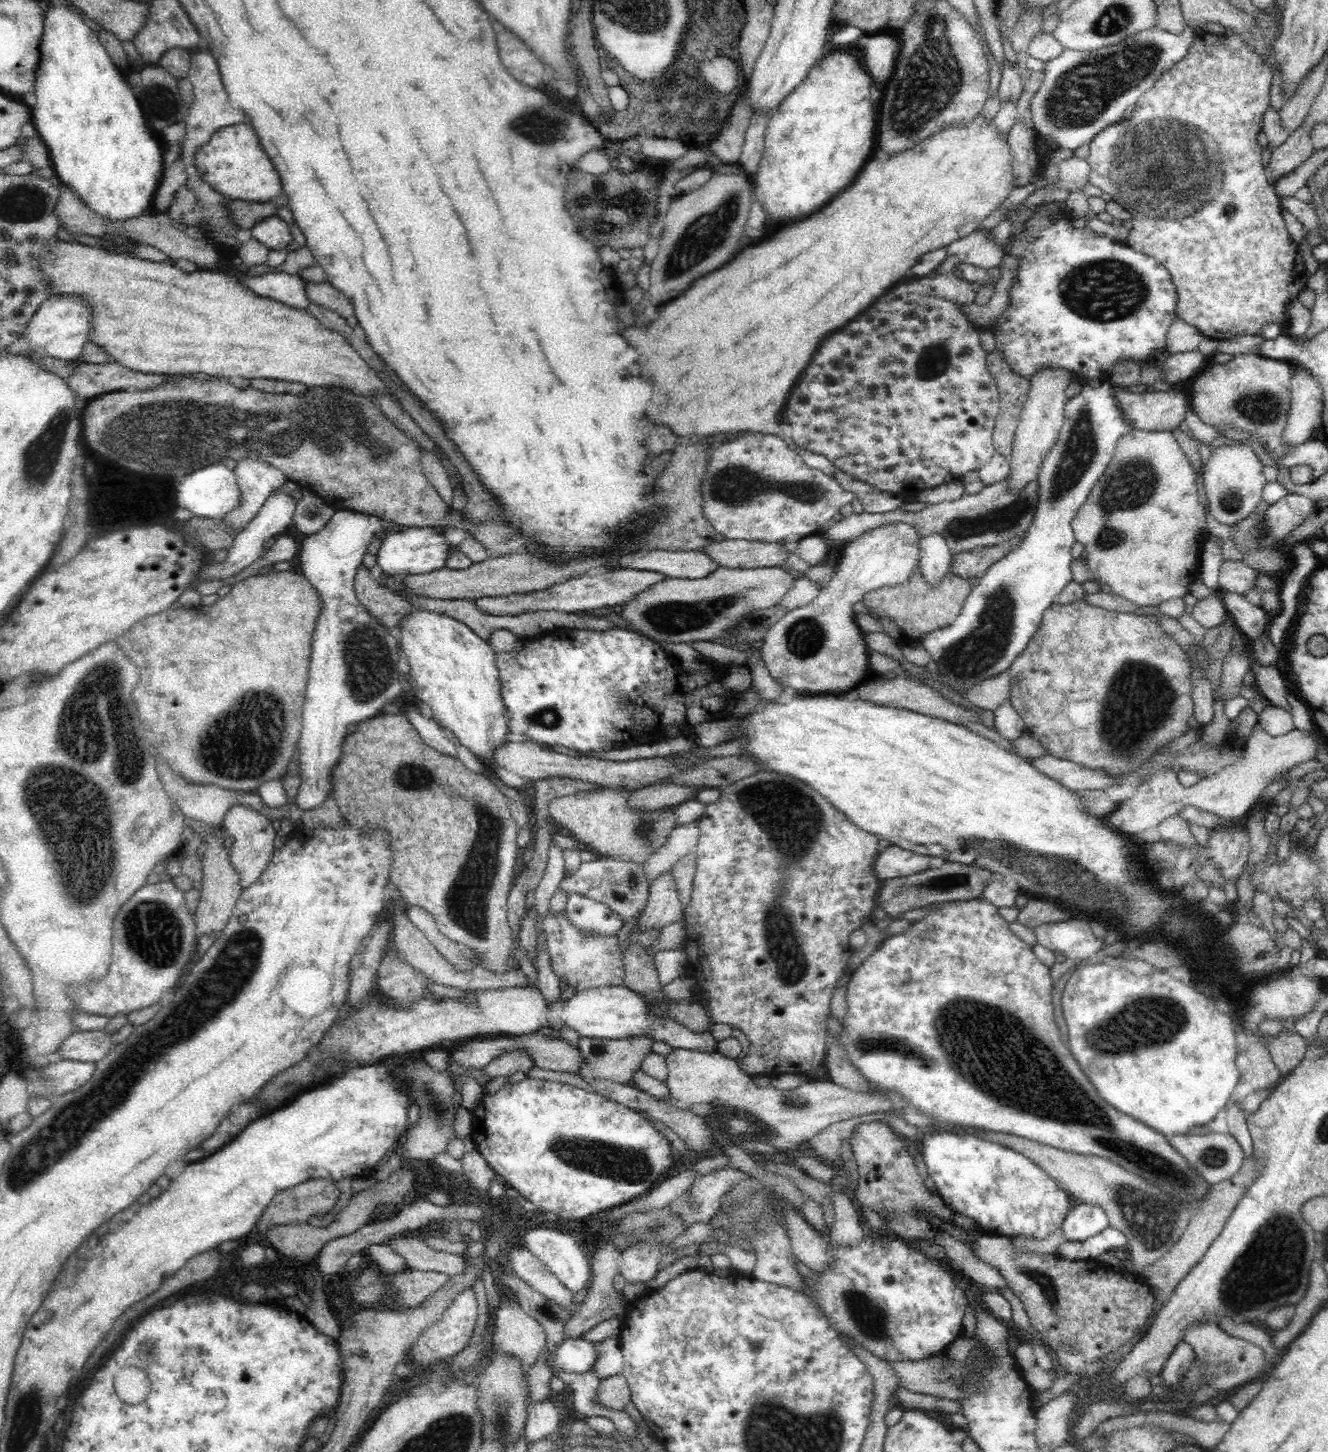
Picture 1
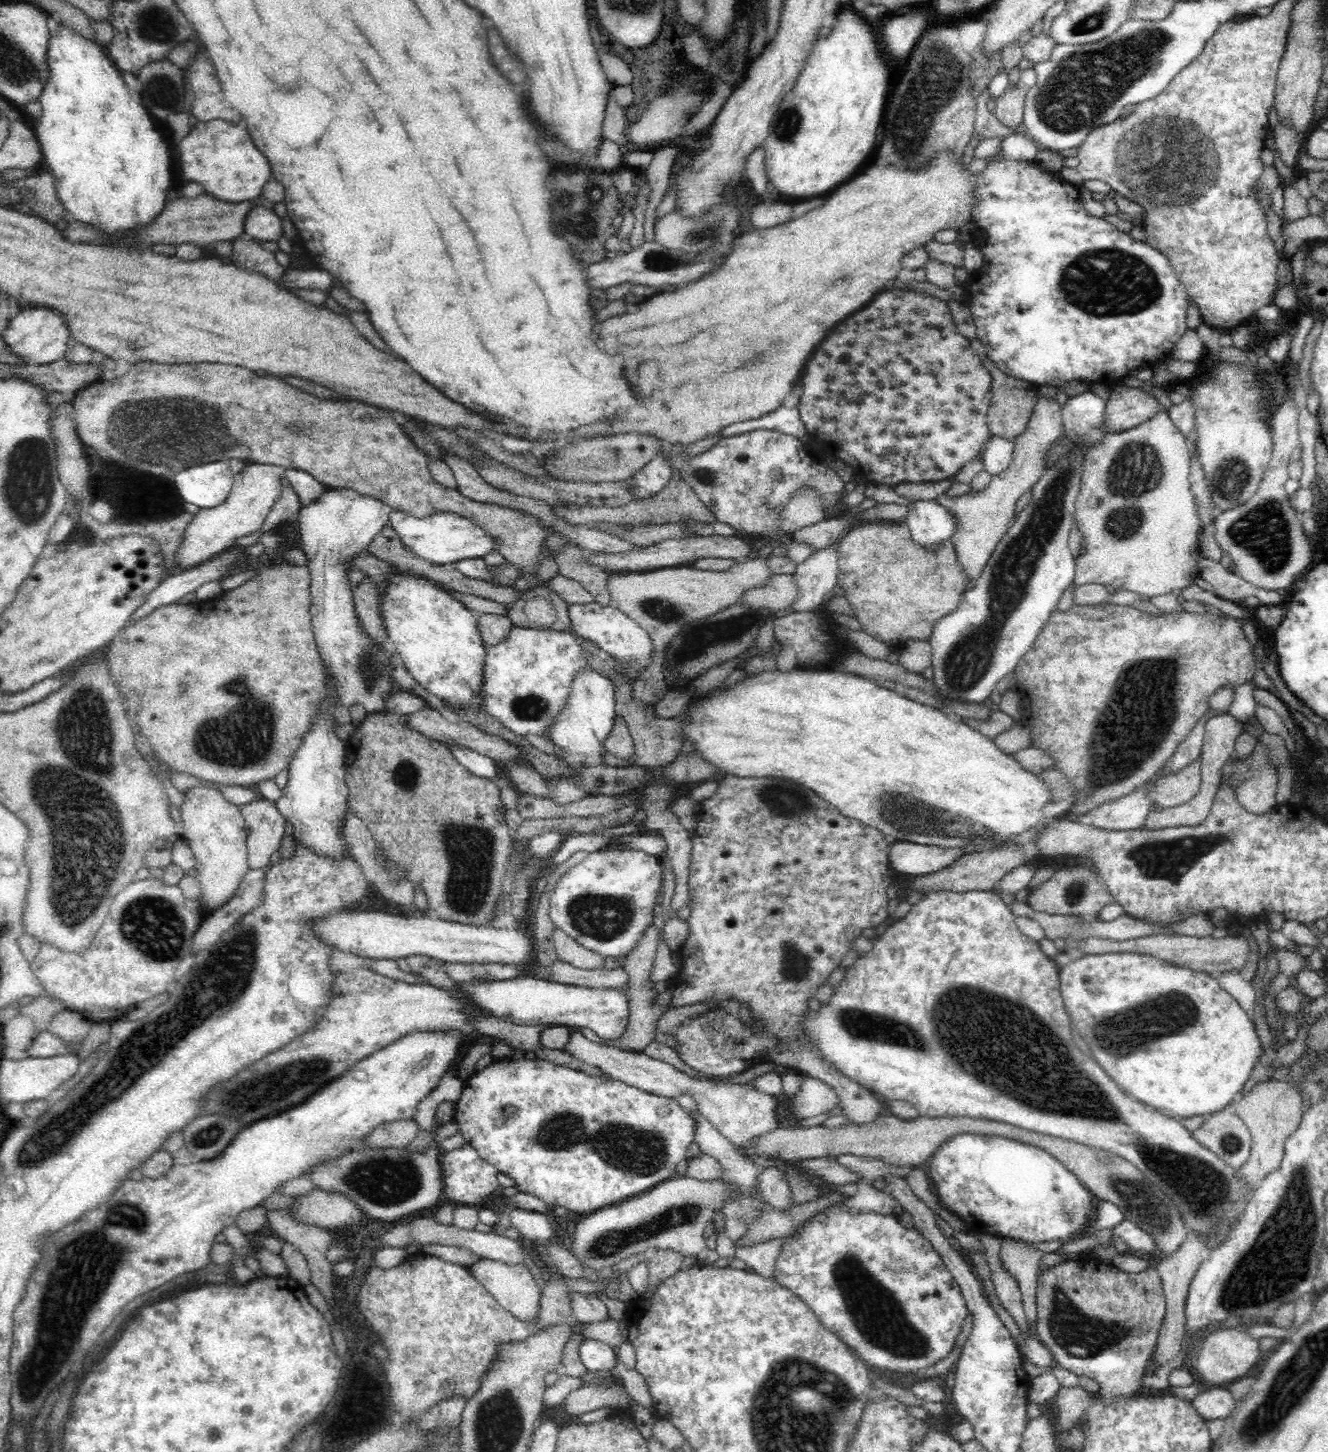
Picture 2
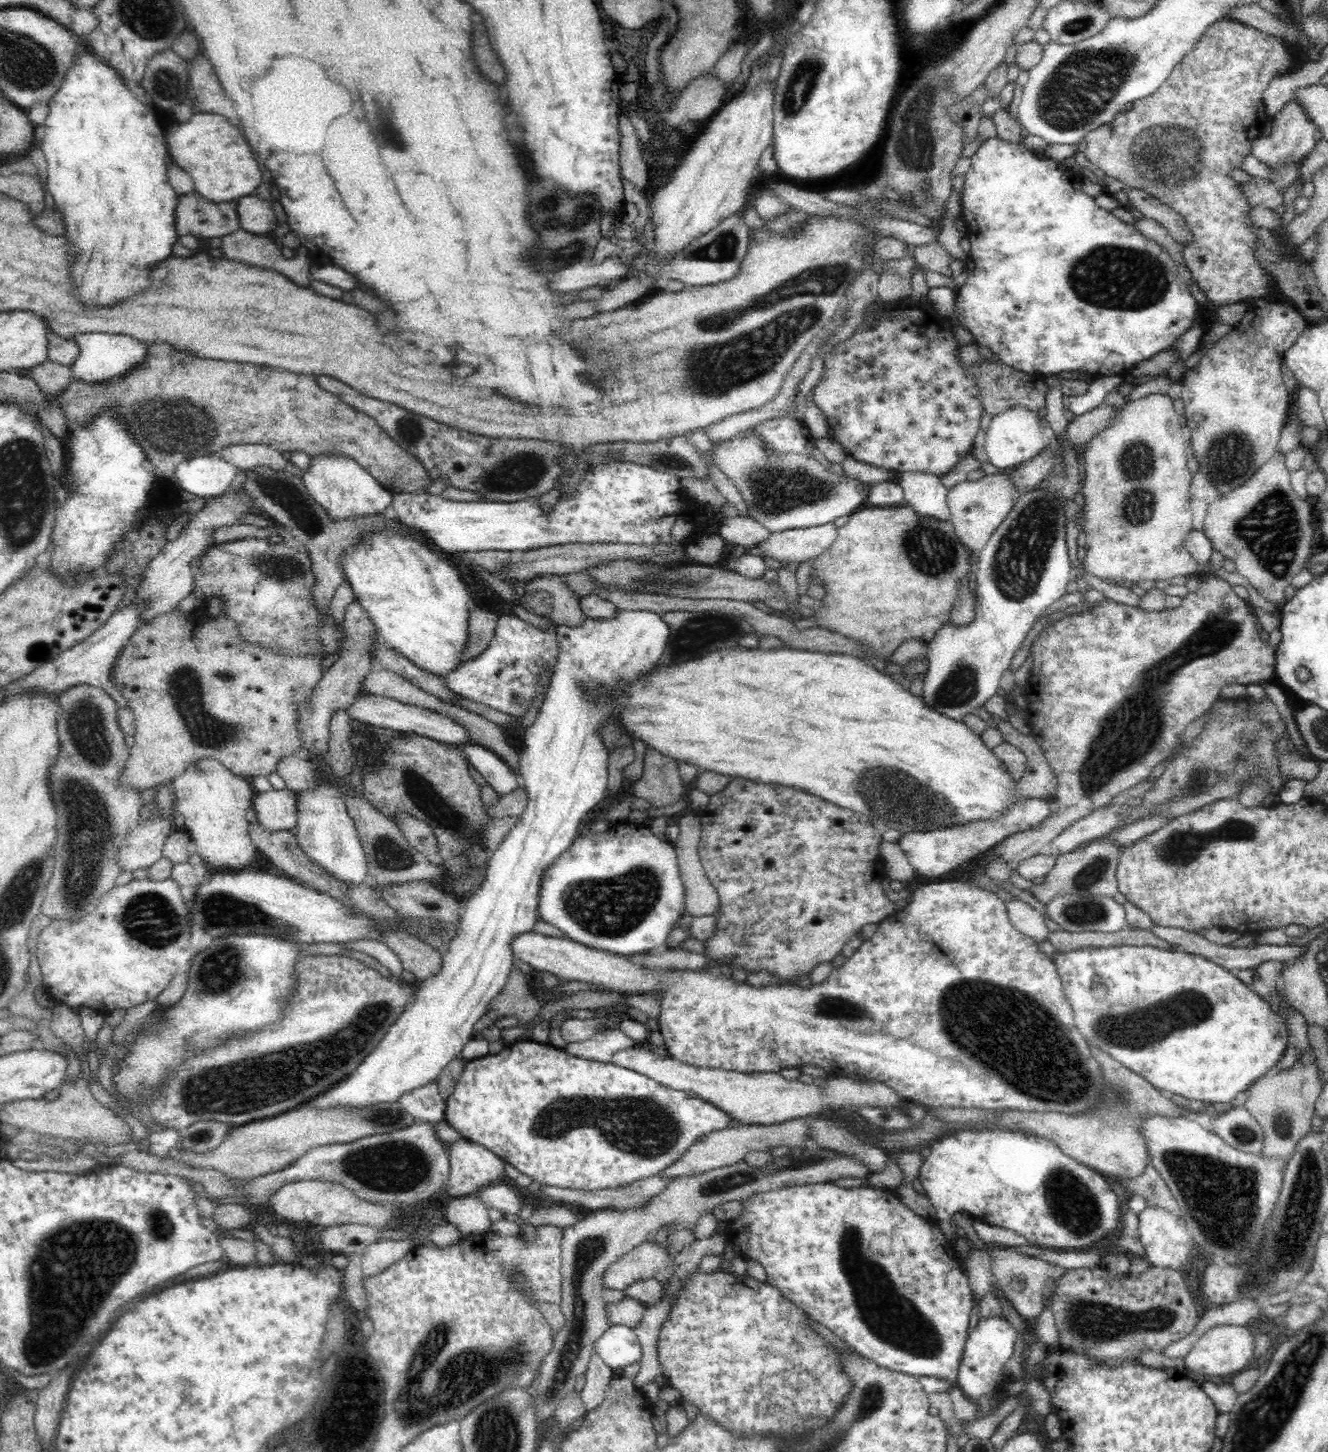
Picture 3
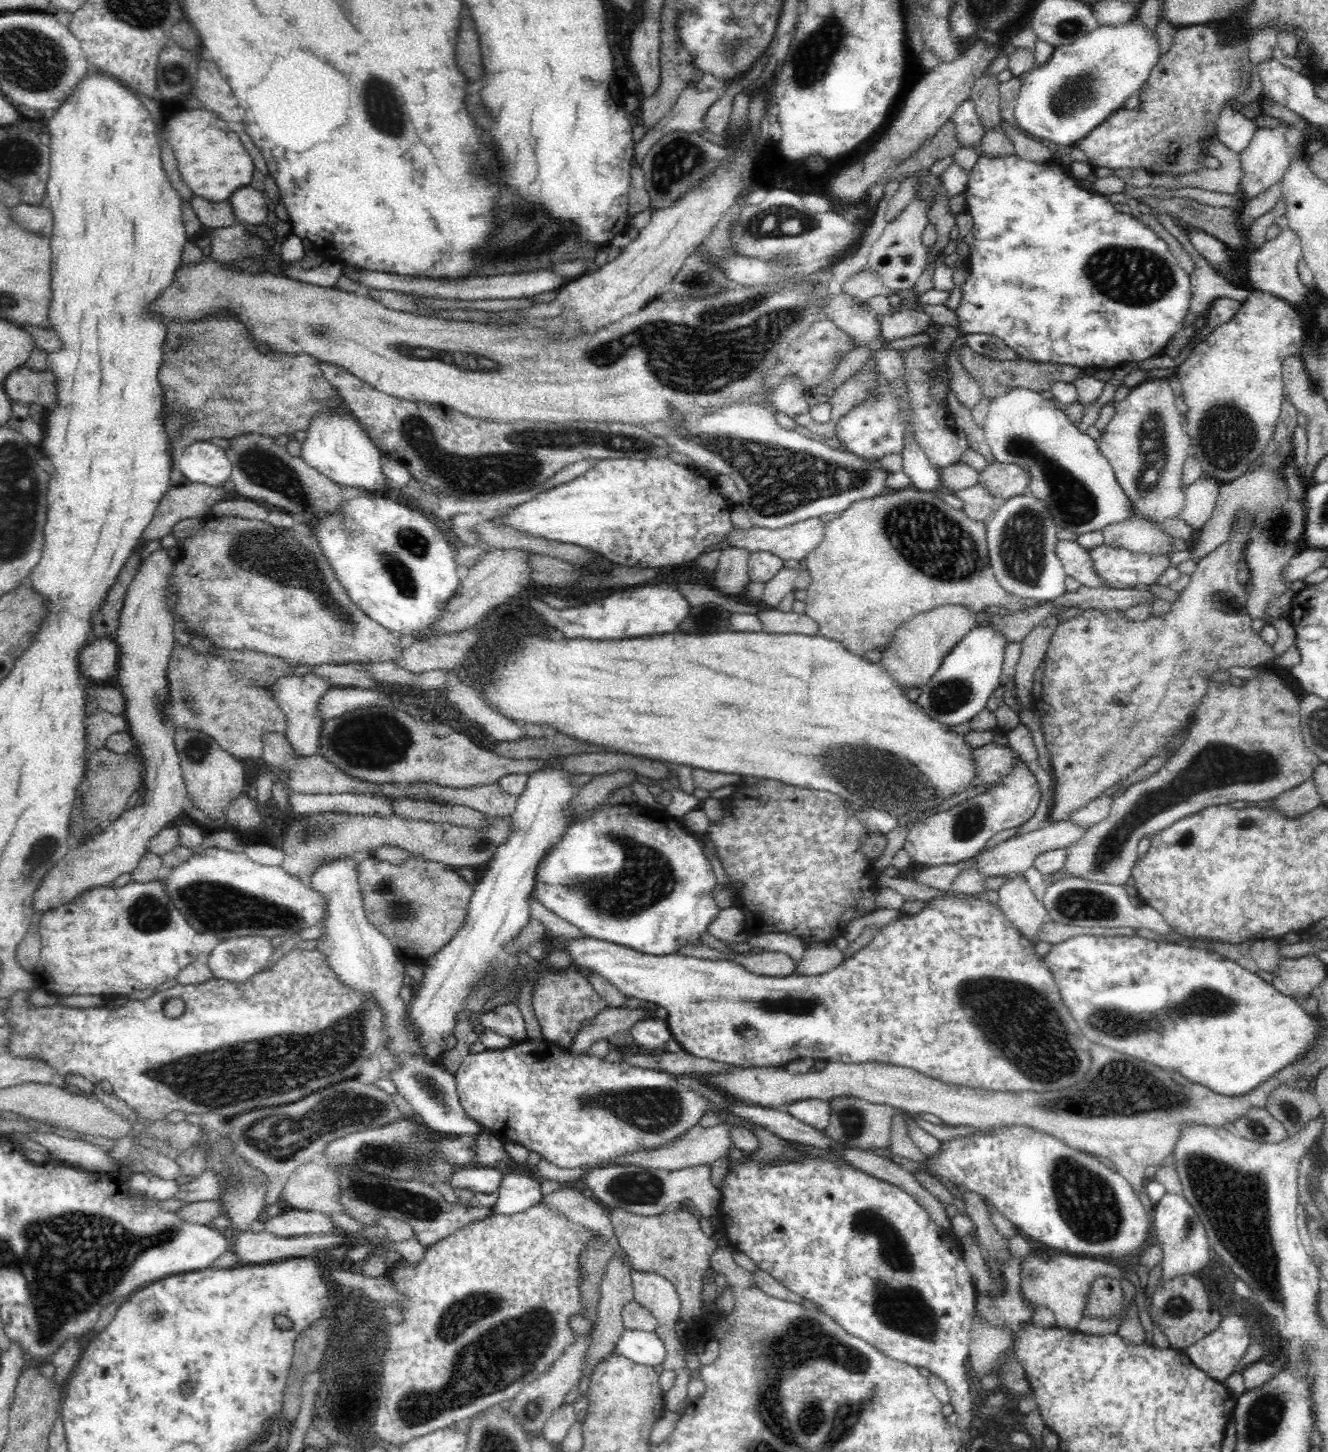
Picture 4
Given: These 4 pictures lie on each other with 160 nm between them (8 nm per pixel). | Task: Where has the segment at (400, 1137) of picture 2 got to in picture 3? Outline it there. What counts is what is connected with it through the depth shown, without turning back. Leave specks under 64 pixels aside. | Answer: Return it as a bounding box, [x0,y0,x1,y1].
[169,1103,416,1180]

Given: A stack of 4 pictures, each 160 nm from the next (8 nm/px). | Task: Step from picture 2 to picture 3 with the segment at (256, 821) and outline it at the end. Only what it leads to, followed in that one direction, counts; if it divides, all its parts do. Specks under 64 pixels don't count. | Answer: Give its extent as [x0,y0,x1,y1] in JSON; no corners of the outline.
[250,790,296,831]

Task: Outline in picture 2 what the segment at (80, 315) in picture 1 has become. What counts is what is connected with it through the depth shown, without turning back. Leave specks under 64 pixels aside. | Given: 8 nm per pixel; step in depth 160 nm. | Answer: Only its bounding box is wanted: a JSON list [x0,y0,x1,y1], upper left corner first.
[1,306,72,365]

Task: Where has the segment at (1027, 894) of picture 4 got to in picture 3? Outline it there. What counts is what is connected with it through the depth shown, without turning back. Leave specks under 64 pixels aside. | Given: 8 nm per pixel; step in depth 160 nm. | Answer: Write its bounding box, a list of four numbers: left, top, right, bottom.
[1006,899,1050,942]

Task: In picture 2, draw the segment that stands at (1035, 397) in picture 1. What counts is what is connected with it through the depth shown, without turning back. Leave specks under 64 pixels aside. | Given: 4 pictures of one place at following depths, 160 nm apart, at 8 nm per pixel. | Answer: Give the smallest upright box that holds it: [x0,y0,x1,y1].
[935,394,1064,581]

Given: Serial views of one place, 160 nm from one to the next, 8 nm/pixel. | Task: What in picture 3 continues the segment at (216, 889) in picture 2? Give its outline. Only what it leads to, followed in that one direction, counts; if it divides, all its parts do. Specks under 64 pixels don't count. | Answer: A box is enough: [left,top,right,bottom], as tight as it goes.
[172,759,257,872]

